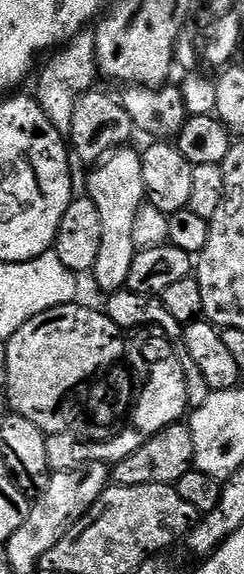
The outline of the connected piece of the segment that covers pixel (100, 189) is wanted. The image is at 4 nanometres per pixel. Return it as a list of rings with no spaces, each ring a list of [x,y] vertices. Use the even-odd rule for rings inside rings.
[[[110,155],[105,158],[104,161],[100,162],[92,170],[93,173],[89,177],[89,189],[87,189],[87,196],[95,203],[95,207],[99,207],[99,223],[103,223],[103,239],[99,239],[99,255],[95,258],[95,267],[91,271],[91,278],[102,289],[102,294],[108,295],[111,293],[116,293],[119,289],[124,289],[125,284],[127,283],[127,275],[131,275],[131,263],[135,259],[138,249],[135,247],[135,238],[132,237],[132,233],[135,231],[135,215],[139,215],[139,207],[143,204],[146,204],[147,198],[145,195],[145,188],[143,187],[143,167],[141,166],[140,156],[133,155],[133,157],[121,157],[122,155]]]

